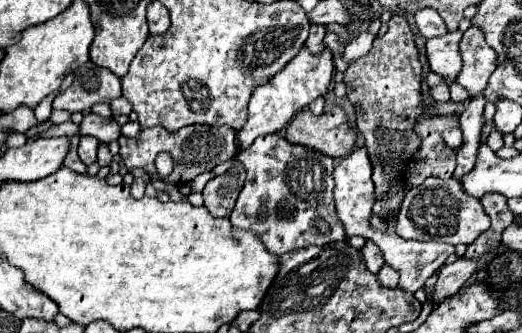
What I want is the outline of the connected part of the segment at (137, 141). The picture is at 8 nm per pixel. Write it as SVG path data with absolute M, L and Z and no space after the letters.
M188 125L182 127L174 133L166 131L164 127L150 127L150 129L142 129L138 137L128 139L128 137L120 137L120 157L124 161L124 165L128 167L128 171L142 167L150 173L150 177L156 177L156 169L154 169L154 159L160 151L168 151L174 159L174 171L164 179L168 183L188 183L192 181L196 175L204 173L204 171L212 171L212 167L216 167L218 163L230 161L236 155L236 145L234 145L234 135L236 131L230 127L208 127L208 125Z

